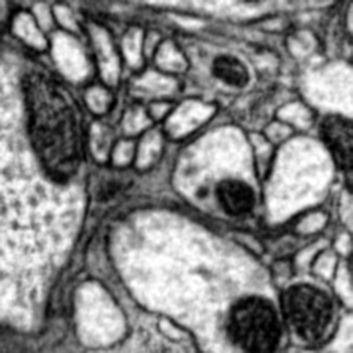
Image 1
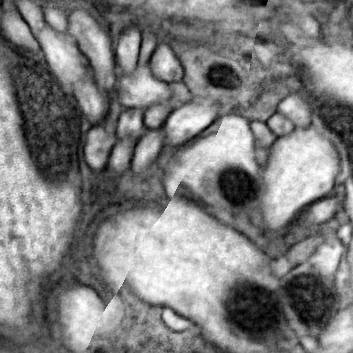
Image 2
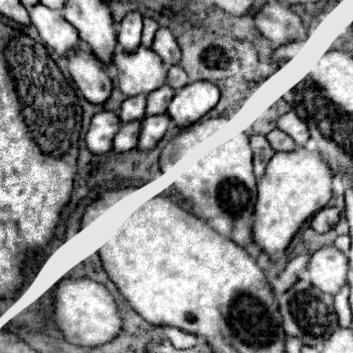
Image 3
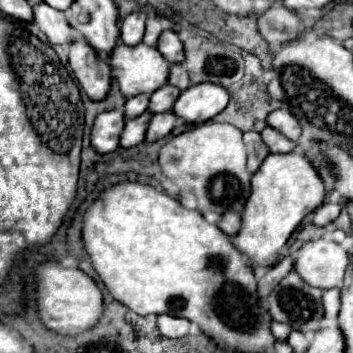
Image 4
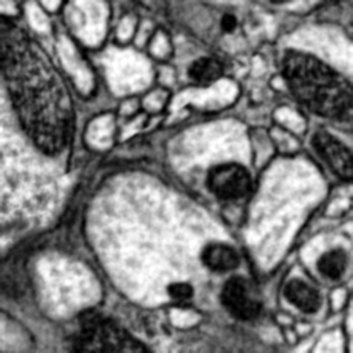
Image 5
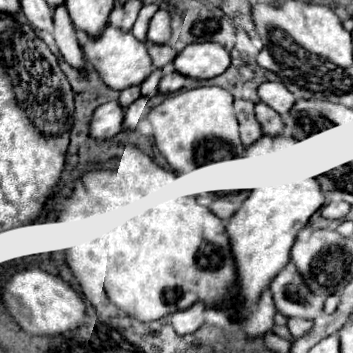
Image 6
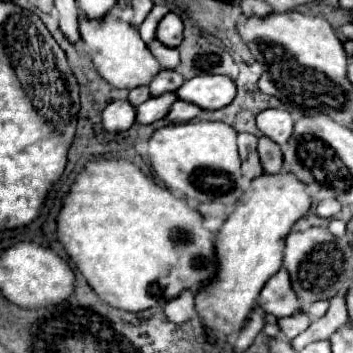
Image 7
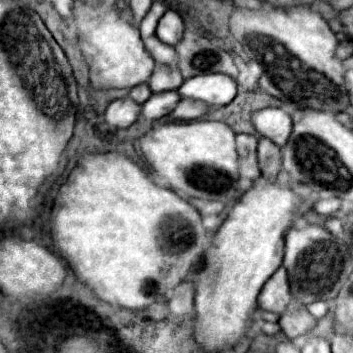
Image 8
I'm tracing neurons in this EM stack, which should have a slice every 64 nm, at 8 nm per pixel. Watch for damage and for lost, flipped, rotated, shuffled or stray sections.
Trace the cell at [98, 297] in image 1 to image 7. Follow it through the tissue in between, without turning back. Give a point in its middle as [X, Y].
[29, 275]

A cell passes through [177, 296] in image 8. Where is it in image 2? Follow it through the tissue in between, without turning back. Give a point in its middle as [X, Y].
[173, 322]

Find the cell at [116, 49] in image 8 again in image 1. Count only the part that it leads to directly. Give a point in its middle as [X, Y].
[151, 85]

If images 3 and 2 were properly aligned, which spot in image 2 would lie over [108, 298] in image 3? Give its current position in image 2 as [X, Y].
[96, 300]

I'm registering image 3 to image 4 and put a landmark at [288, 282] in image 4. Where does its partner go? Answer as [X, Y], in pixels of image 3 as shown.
[295, 288]

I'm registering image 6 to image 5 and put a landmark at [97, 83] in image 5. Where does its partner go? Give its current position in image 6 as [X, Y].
[99, 79]

